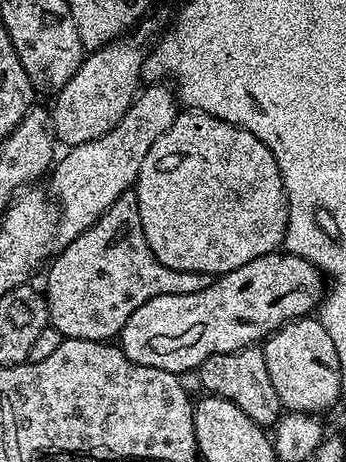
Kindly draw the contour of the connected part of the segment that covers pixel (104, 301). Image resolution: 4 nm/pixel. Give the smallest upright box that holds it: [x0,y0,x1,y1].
[44,189,215,343]

